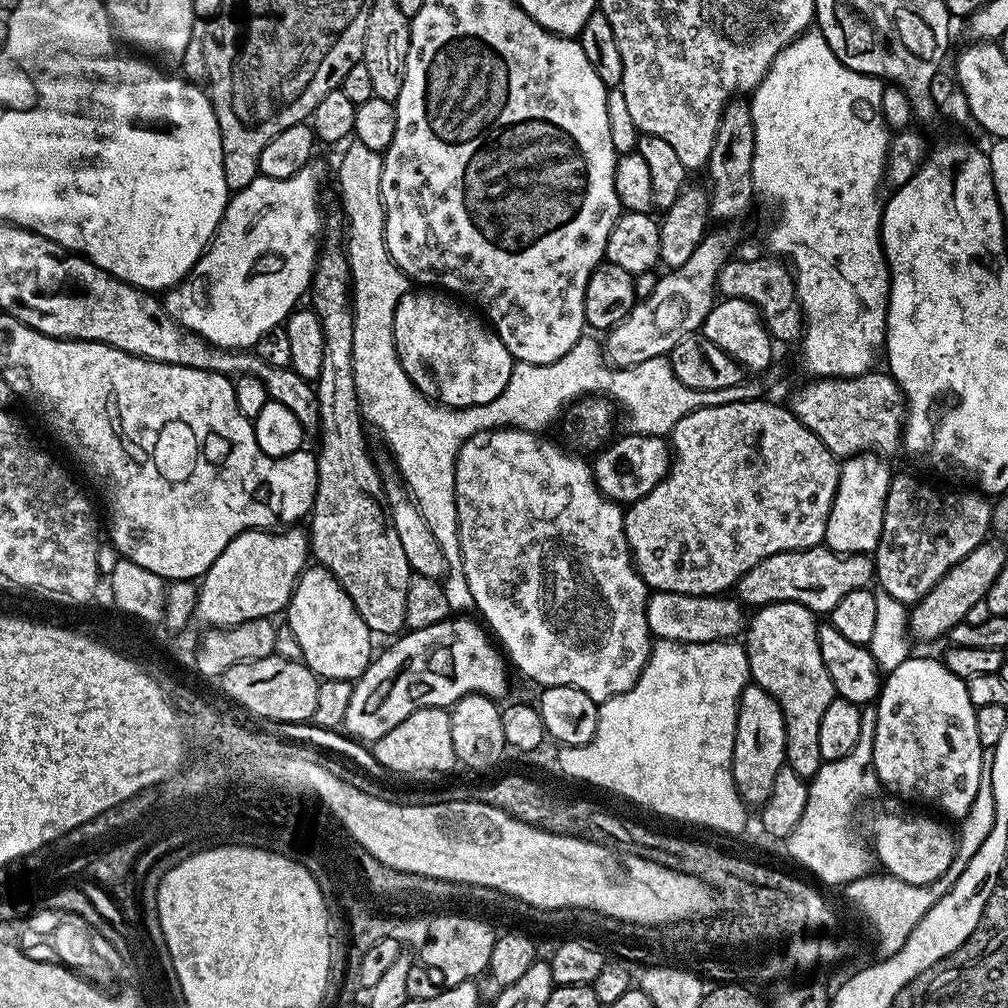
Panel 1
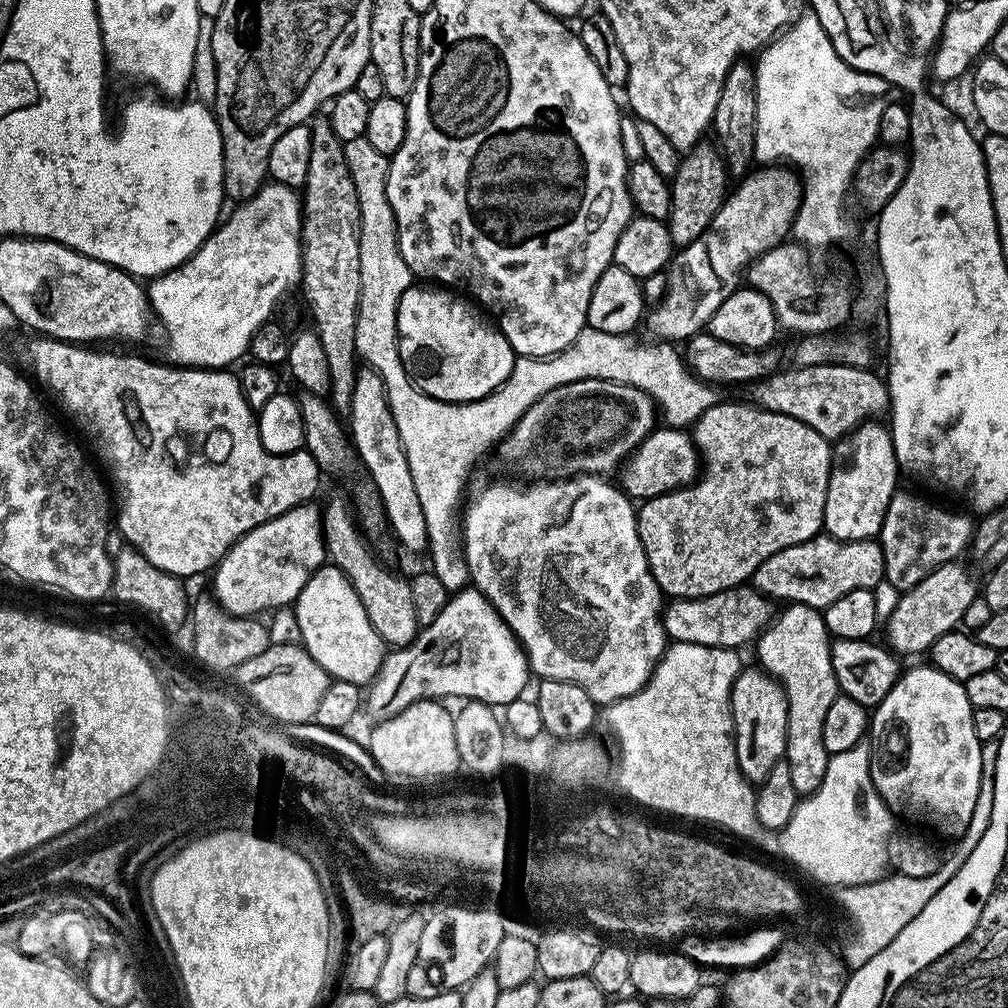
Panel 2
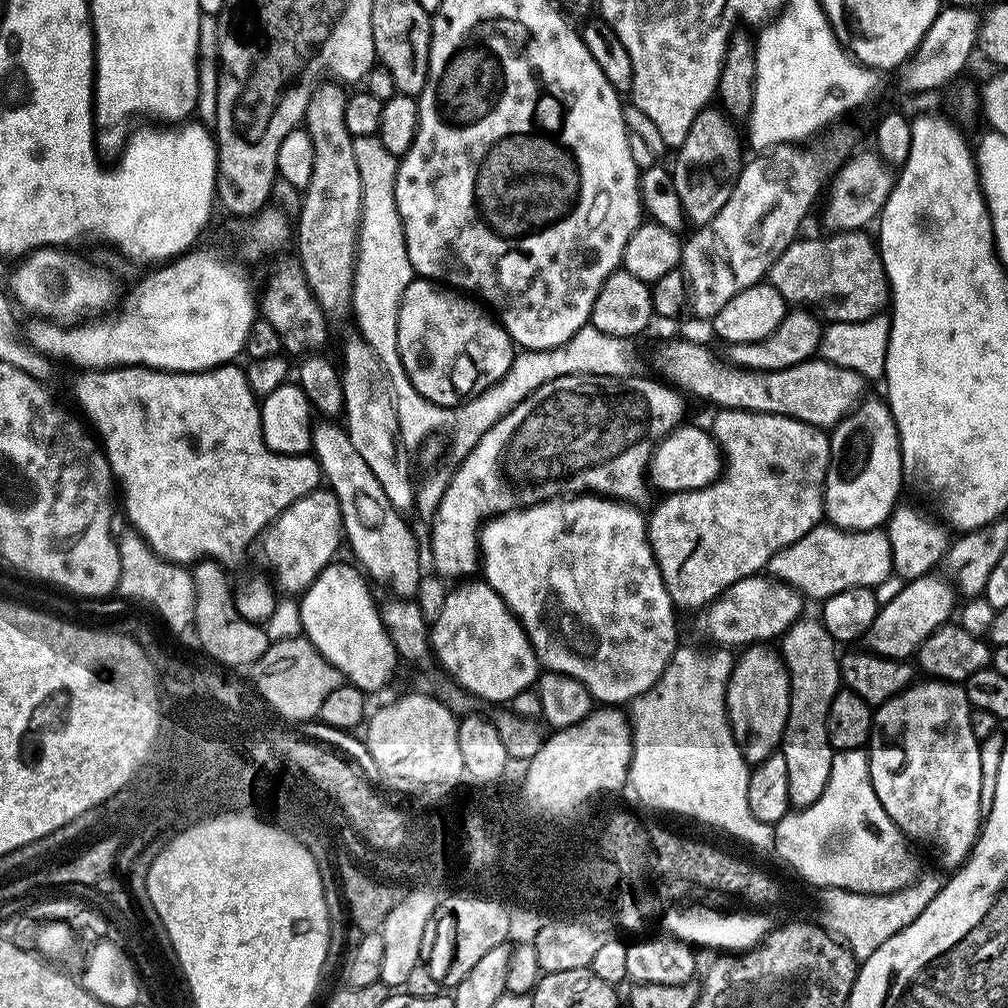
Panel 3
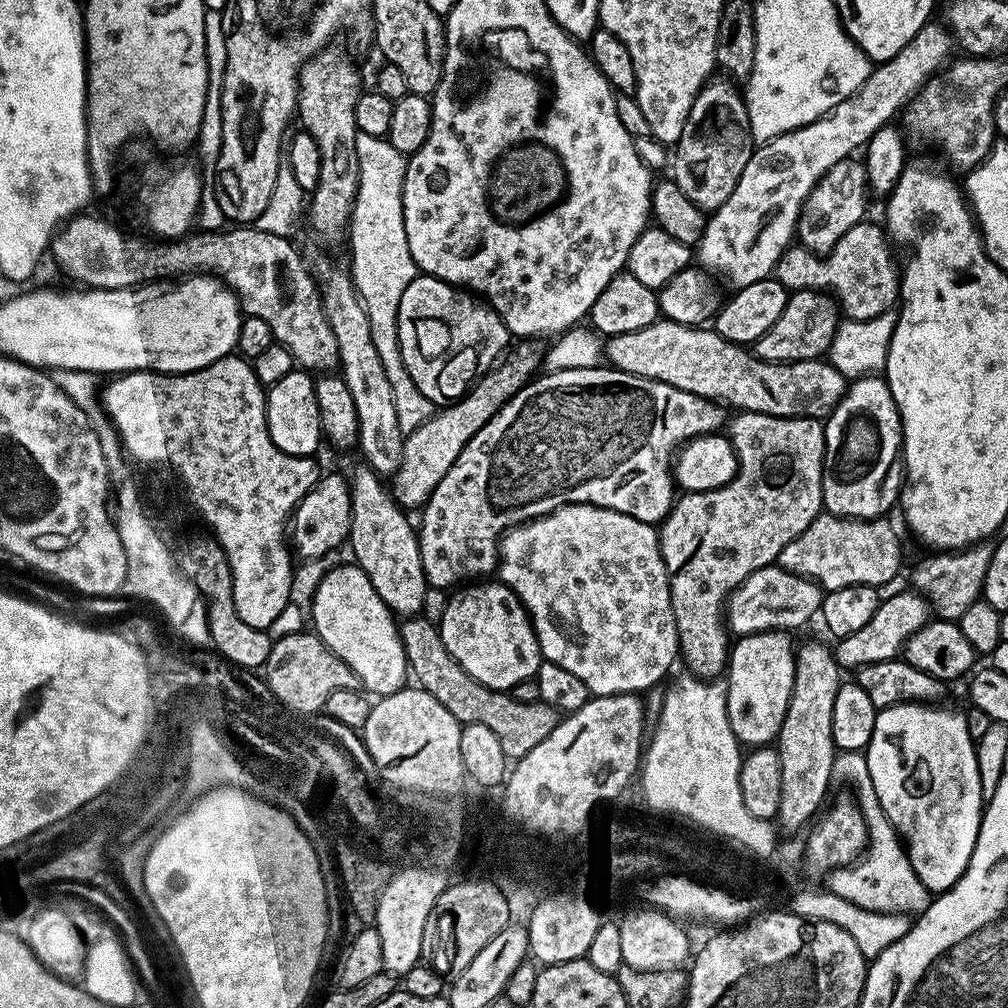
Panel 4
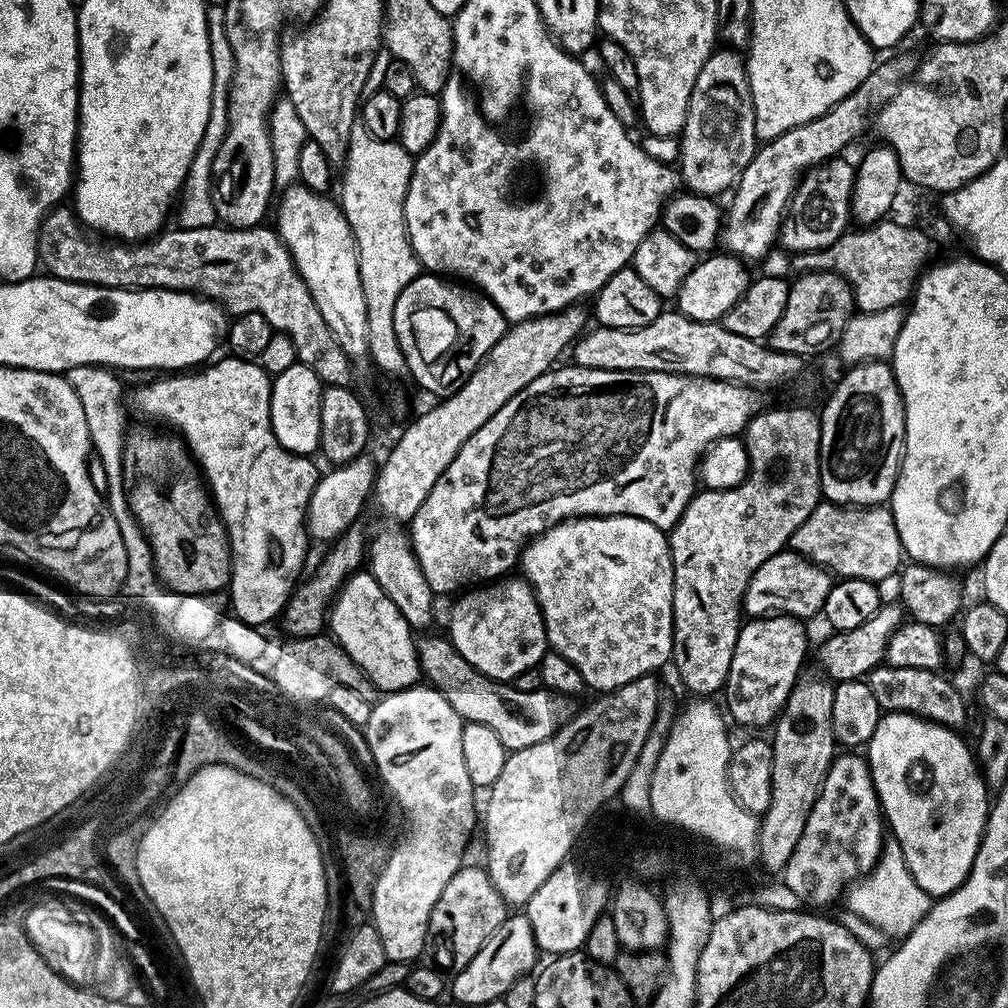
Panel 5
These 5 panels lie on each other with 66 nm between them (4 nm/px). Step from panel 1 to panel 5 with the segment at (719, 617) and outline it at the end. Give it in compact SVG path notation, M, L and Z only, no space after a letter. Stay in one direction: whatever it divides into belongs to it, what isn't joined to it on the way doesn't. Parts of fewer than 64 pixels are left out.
M785 550L774 554L750 578L744 595L743 611L749 617L761 616L794 616L797 618L809 618L821 611L826 602L826 594L830 594L834 583L834 576L827 568L821 568L819 564L811 564L805 556L799 556L796 552Z

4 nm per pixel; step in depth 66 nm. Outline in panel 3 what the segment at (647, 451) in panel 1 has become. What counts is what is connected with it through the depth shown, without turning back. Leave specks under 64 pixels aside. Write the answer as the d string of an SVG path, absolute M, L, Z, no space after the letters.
M681 423L666 438L662 438L652 452L652 460L648 463L648 479L651 487L660 491L660 494L671 494L674 492L689 492L705 488L714 483L724 470L724 457L720 451L720 445L712 437L707 427L699 428L696 424Z

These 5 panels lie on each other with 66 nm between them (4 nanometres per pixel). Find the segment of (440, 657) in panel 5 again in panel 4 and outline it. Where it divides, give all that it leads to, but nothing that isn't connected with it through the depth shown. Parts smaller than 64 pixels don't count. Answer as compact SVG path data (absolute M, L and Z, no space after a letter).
M424 615L407 617L400 624L400 637L406 650L411 679L438 702L442 702L442 706L454 714L461 726L477 724L488 727L497 736L502 754L510 762L530 754L530 750L534 750L534 746L538 746L538 742L542 742L542 738L546 738L546 734L550 734L550 730L560 723L561 713L548 704L540 700L518 702L511 691L499 692L470 678L470 674L466 674L466 670L462 670L459 662L452 657L450 650L442 646L439 627L430 623Z

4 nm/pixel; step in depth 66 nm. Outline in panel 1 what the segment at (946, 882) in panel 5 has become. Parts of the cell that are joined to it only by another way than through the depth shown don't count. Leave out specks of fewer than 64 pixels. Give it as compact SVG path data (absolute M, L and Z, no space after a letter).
M912 654L902 666L883 677L875 708L876 729L872 732L870 747L874 754L874 770L883 791L893 792L904 800L929 804L937 808L932 809L937 813L945 812L940 813L945 817L967 816L978 794L984 747L978 742L977 709L970 702L966 680L955 676L939 659Z

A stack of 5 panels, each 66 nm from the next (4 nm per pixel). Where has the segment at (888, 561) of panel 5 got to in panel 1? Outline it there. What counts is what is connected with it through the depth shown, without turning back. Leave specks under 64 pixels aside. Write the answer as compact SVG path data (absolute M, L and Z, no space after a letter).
M827 546L803 548L793 552L774 554L754 570L746 570L734 589L735 599L755 610L774 602L798 602L817 614L831 614L834 606L850 594L850 590L867 588L874 580L874 560L871 555L859 552L845 554Z

